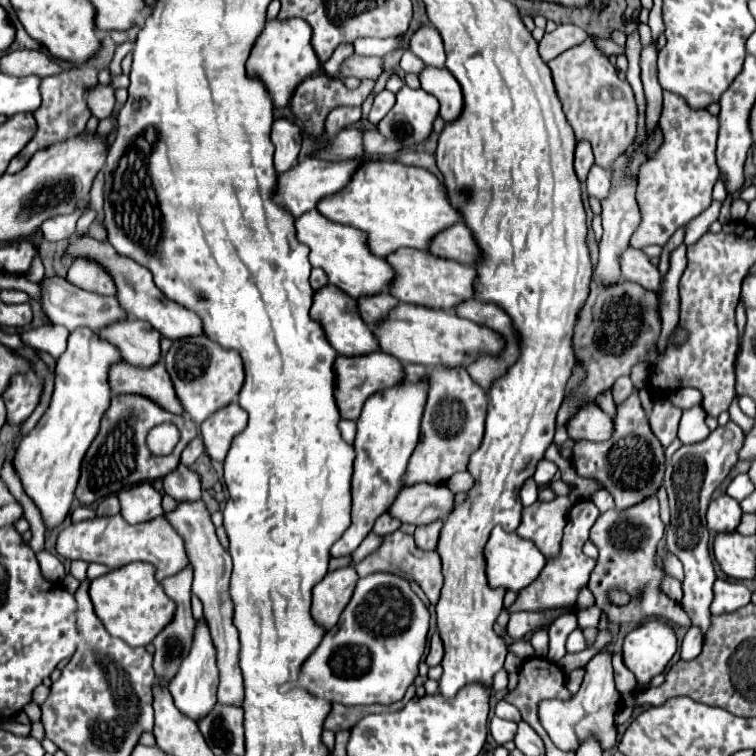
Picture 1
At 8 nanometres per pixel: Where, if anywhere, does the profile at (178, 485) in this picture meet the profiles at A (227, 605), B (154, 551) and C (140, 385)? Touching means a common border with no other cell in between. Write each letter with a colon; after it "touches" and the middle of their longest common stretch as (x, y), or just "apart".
A: touches (190, 500)
B: apart
C: apart

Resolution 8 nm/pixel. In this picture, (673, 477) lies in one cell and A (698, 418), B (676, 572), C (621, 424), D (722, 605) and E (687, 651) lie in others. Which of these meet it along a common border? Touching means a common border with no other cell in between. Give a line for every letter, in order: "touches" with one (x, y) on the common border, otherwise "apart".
A: touches (698, 441)
B: touches (681, 563)
C: touches (664, 473)
D: touches (712, 597)
E: touches (698, 626)

